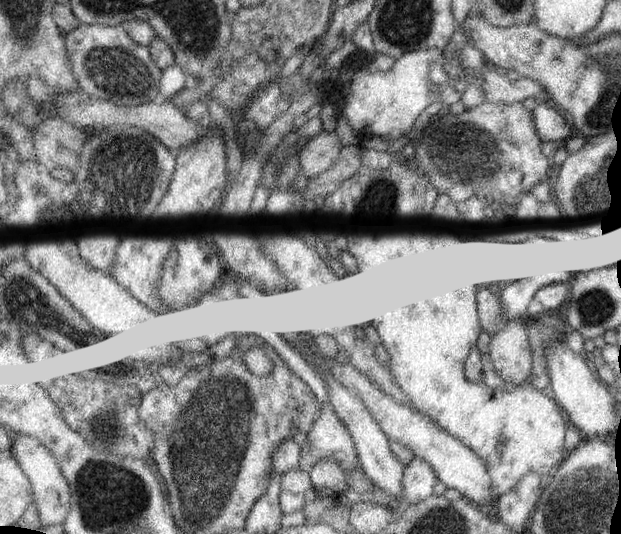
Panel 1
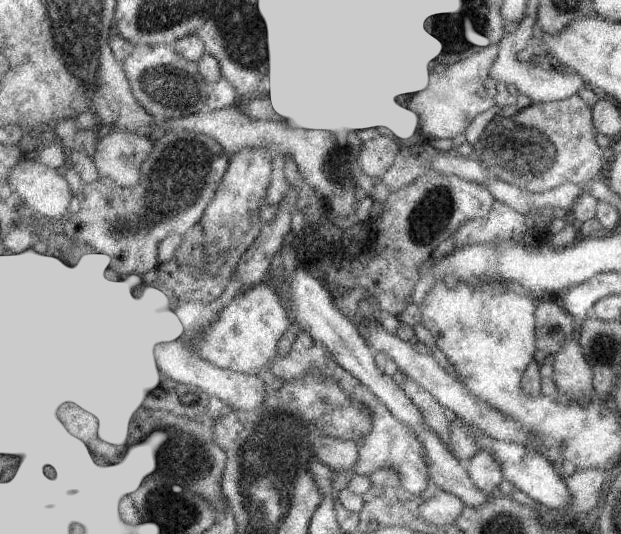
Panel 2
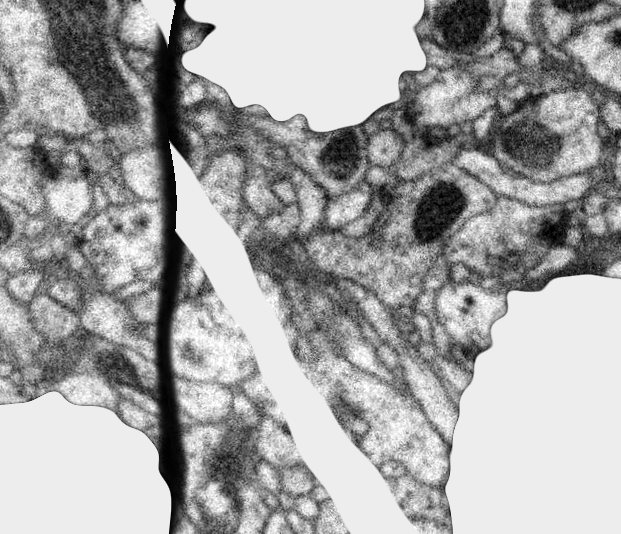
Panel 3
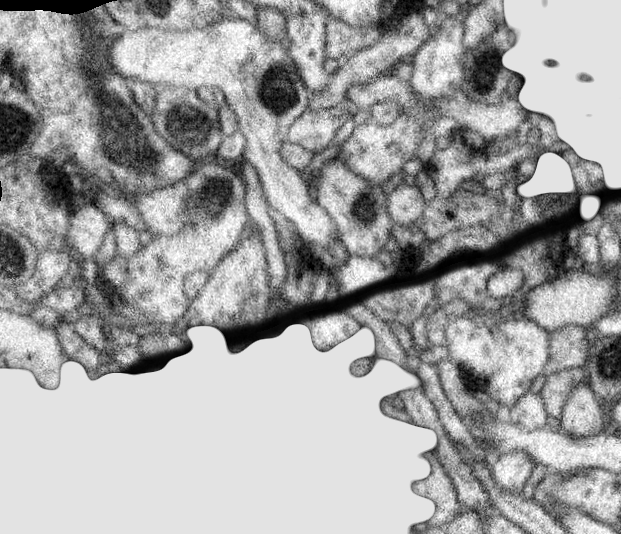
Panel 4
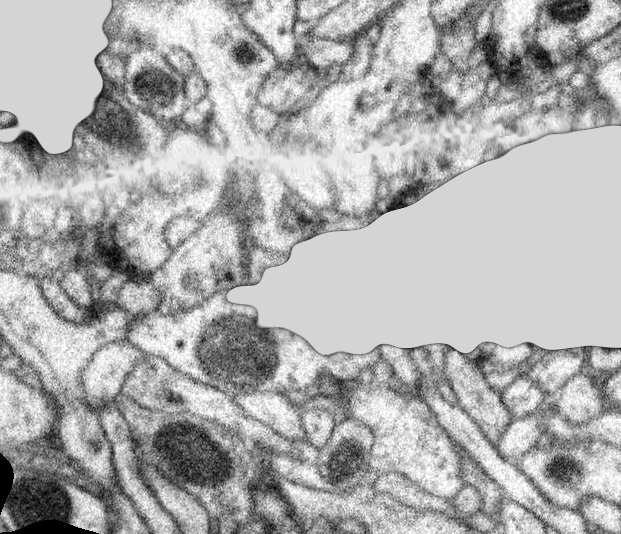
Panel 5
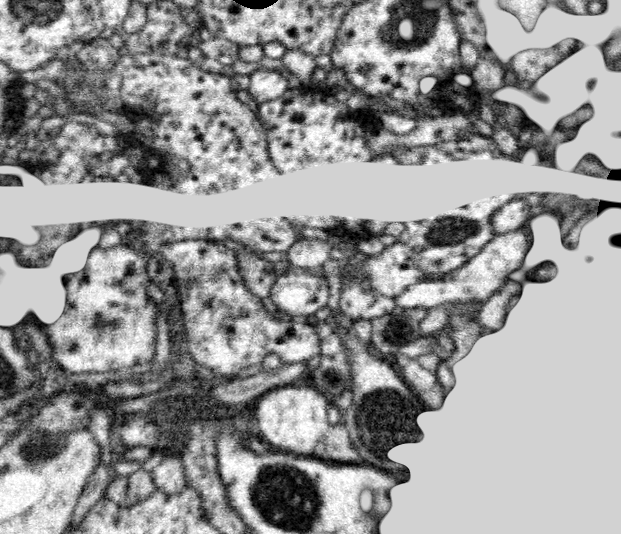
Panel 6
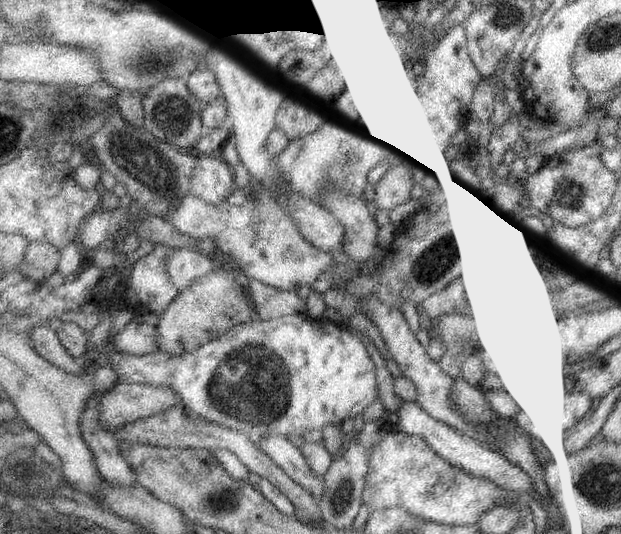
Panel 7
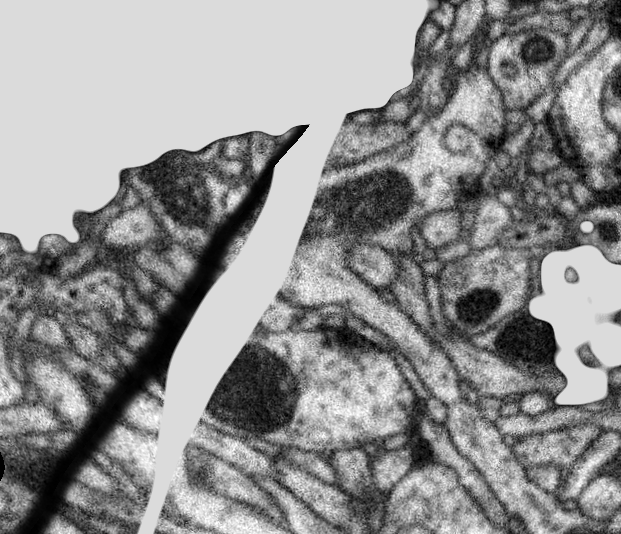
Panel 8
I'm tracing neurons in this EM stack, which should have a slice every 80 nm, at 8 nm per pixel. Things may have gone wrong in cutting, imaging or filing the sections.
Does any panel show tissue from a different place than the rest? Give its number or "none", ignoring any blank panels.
6

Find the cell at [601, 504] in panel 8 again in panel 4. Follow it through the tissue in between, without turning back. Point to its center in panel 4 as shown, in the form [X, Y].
[583, 416]

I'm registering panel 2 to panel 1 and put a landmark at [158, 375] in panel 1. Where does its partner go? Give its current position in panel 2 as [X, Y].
[219, 398]

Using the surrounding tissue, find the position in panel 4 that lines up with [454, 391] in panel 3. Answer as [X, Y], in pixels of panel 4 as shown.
[454, 423]

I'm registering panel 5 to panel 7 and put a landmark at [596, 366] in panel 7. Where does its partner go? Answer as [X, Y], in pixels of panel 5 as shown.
[535, 365]

